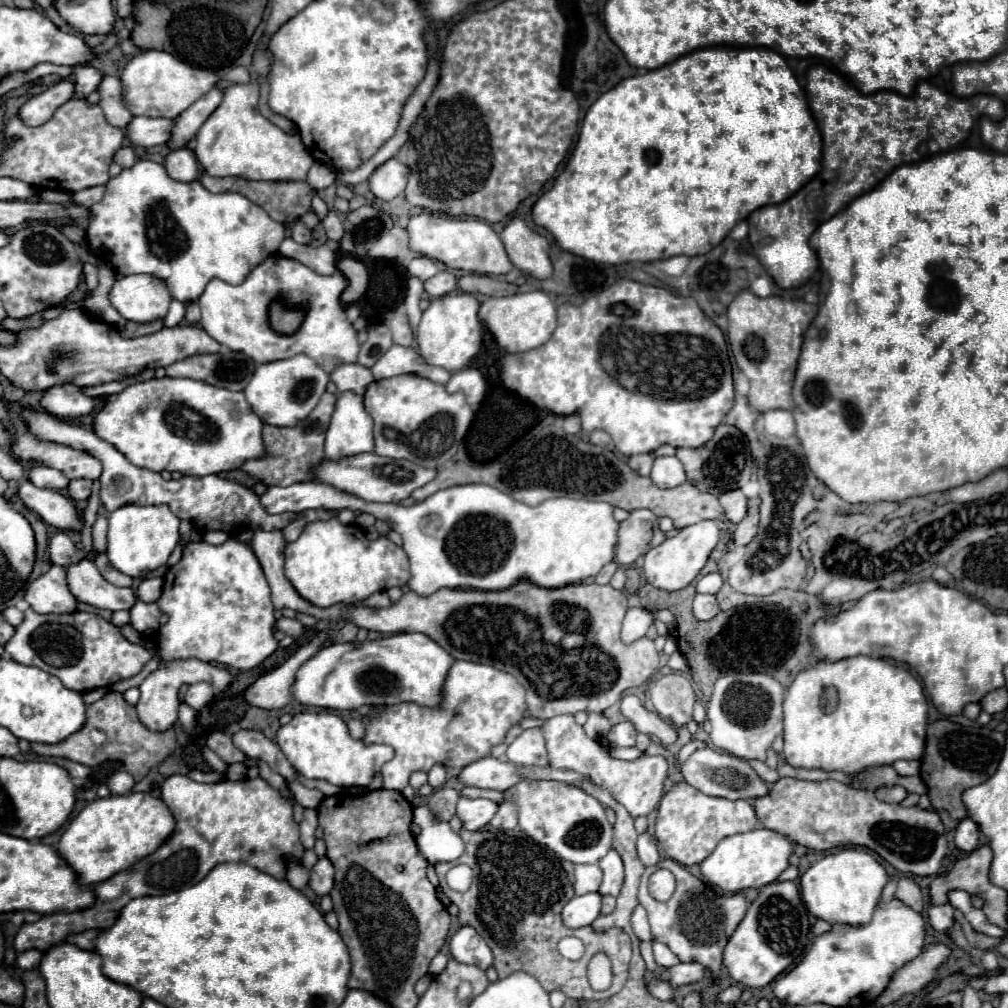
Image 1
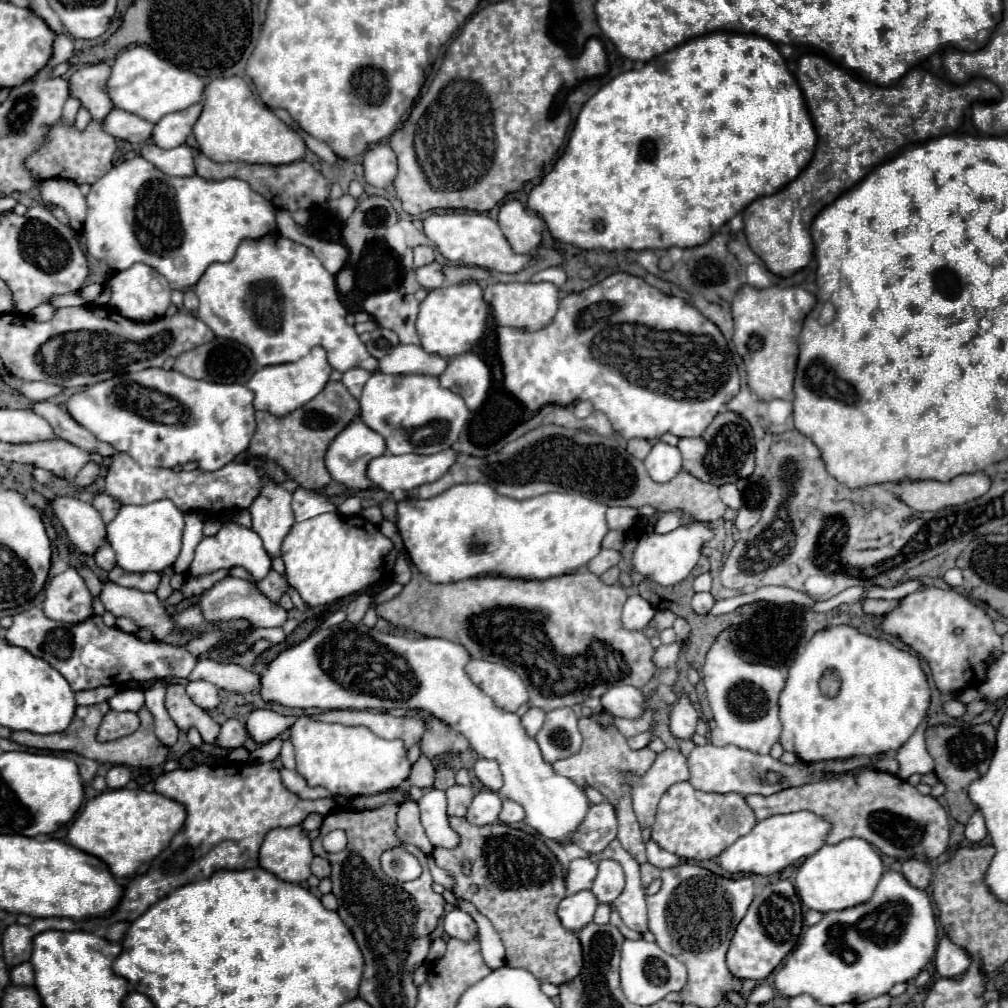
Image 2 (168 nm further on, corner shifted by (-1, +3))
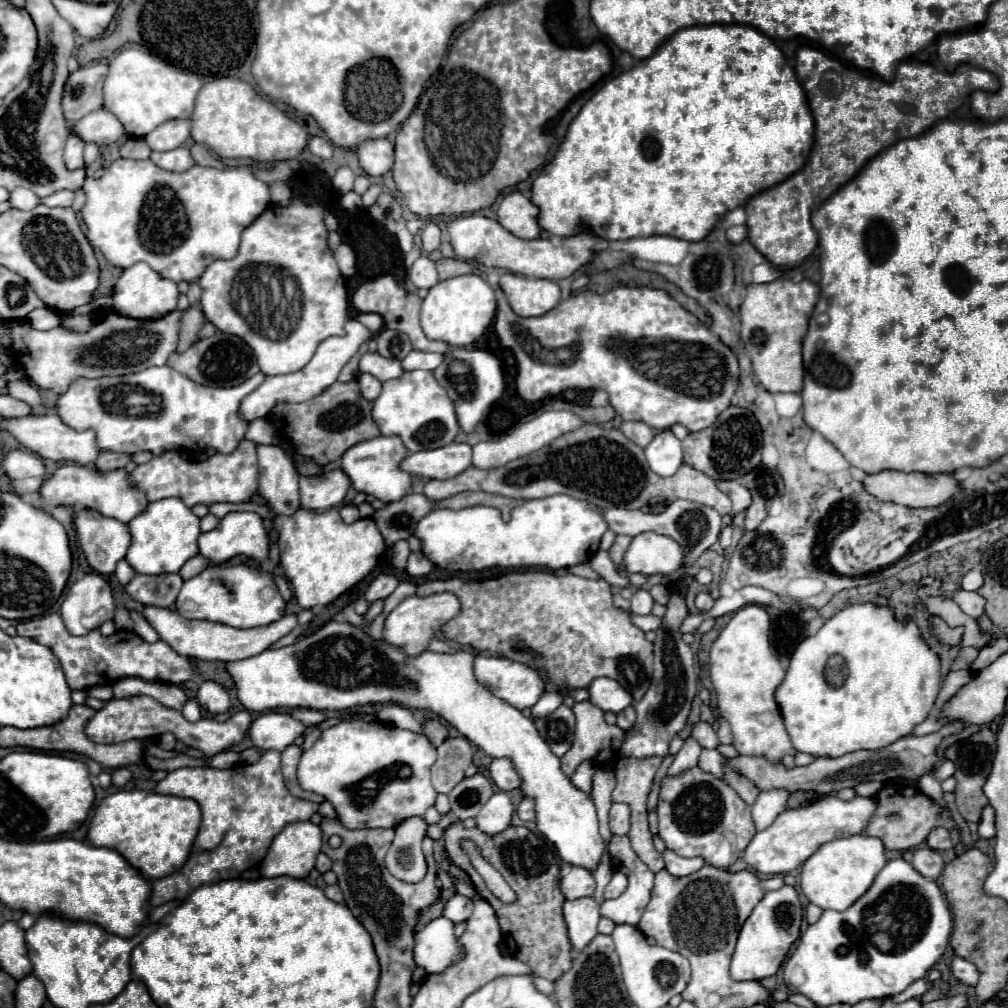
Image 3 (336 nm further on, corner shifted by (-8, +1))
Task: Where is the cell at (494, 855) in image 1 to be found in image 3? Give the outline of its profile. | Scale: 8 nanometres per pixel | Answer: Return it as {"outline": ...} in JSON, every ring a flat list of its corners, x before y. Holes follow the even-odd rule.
{"outline":[[457,820,447,828,445,850,453,858,453,862,457,862,457,866,461,866,471,876,471,882,475,884,479,894,497,912,499,926,501,926,501,932,503,932,503,940,505,940,511,956,521,960,521,962,527,962,533,974,553,982,565,970,569,970,569,966,573,964,569,936,567,936,565,920,563,920,563,914,561,914,561,906,563,906,565,898,563,898,561,888,559,888,559,880,561,880,559,878,559,864,557,864,553,850,547,846,545,838,533,834,525,826,509,826,509,828,501,834,489,836,489,834,477,830,477,828,465,828],[465,838,473,840,481,848,481,854,485,856,485,860,489,860,503,874,503,878,509,882,509,886,517,892,517,902,503,904,499,898,495,898,487,890,483,878,471,866,469,858,465,856,465,852,459,846,459,842,465,840]]}

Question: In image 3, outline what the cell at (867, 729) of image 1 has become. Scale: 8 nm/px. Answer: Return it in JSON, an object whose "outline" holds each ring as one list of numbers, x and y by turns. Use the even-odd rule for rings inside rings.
{"outline":[[873,602,851,604,831,616,817,634,797,644,785,680,775,690,775,700,797,752,837,758,857,750,879,750,909,736,913,726,929,716,941,688,939,668,937,652,929,648,911,618,897,620,891,606,877,606]]}

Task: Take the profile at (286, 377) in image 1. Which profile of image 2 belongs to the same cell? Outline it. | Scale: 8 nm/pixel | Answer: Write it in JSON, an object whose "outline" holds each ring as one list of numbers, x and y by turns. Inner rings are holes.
{"outline":[[314,348,310,354,306,354,304,358,300,358,298,362,288,362,282,364,276,372,276,376,272,378,272,386,270,386,270,366,260,368,250,380,248,380,248,388,254,392,254,408,256,410,266,410,274,416,288,416,294,410,302,408,306,402,310,402,314,396,318,396,328,378,330,378,332,368,326,362,326,352,322,348]]}

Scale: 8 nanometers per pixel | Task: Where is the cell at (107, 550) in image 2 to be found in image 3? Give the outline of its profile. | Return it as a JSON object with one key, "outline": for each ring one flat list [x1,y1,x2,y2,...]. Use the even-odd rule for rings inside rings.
{"outline":[[121,560,119,564,117,564,117,570,115,570,115,576,117,576,117,580,123,584,123,586,127,586,129,582,131,582,131,578,135,576,135,570,125,562,125,560]]}

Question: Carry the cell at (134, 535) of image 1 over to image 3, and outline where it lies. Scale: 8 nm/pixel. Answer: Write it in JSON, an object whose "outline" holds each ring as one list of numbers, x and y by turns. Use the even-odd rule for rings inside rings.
{"outline":[[179,498,151,502,145,514,139,514,129,522,129,530,133,534,133,542,129,546,129,554,125,556,125,560,135,568,137,574,179,572,189,558,199,554,199,518]]}

